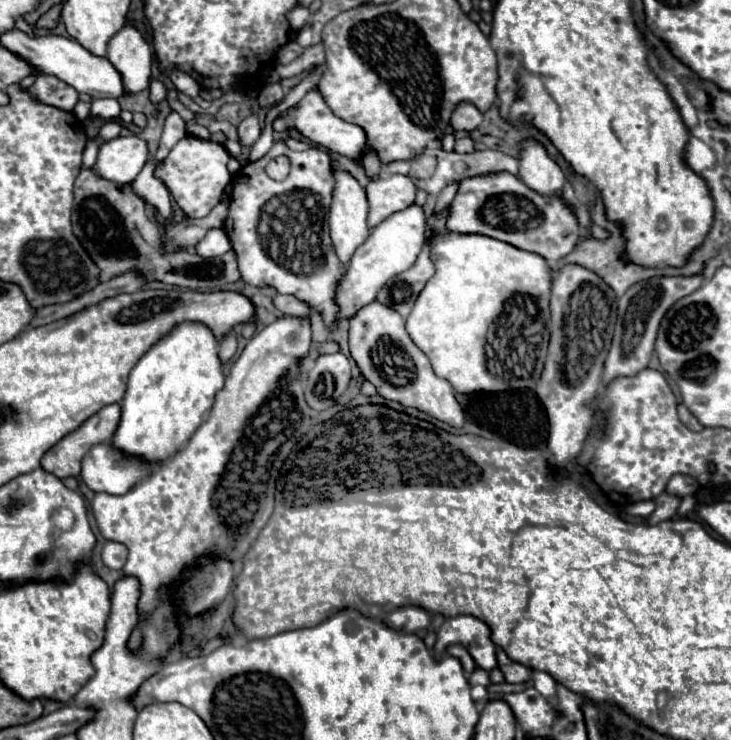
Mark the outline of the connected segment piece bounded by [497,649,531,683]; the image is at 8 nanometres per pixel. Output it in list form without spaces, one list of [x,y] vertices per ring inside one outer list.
[[[497,649],[497,667],[503,671],[507,683],[523,683],[531,673],[531,669],[525,669],[525,665],[511,661],[503,649]]]

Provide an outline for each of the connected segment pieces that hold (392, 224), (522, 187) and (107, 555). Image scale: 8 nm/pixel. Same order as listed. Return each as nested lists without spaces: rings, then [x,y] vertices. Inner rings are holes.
[[[411,205],[391,217],[387,217],[383,223],[379,223],[369,239],[355,251],[355,255],[351,257],[351,265],[345,269],[343,279],[339,281],[339,289],[337,289],[337,303],[341,305],[341,319],[349,319],[355,315],[355,311],[367,303],[371,303],[375,299],[375,295],[381,291],[383,283],[387,283],[387,279],[407,271],[419,251],[423,249],[425,243],[425,211],[421,205]]]
[[[509,173],[463,179],[449,207],[445,227],[461,235],[487,235],[517,249],[537,253],[547,261],[559,261],[561,257],[569,255],[575,243],[581,239],[579,221],[559,195],[541,197],[521,179]],[[527,203],[531,203],[535,209],[527,209]]]
[[[107,541],[103,551],[101,551],[101,557],[103,557],[103,563],[111,569],[121,569],[127,561],[127,547],[121,545],[121,543],[113,543],[113,541]]]

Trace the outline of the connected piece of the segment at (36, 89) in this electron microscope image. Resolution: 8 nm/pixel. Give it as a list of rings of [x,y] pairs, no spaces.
[[[37,81],[29,89],[39,101],[59,107],[63,111],[73,111],[75,103],[79,101],[77,91],[61,81]]]

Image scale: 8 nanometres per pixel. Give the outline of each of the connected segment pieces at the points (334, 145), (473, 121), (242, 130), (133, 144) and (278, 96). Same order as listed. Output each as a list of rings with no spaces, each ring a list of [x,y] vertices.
[[[311,89],[297,105],[295,109],[291,109],[287,115],[275,119],[273,123],[273,129],[275,131],[289,131],[289,129],[297,129],[303,137],[307,137],[309,141],[337,153],[337,155],[343,155],[343,157],[349,157],[349,159],[359,159],[361,157],[361,151],[365,147],[365,131],[357,125],[351,125],[339,117],[333,115],[333,111],[327,107],[323,95],[319,93],[319,89]]]
[[[459,103],[457,109],[453,111],[451,117],[451,127],[453,131],[473,131],[481,125],[483,115],[477,111],[477,107],[473,107],[471,103]]]
[[[249,115],[245,121],[241,121],[241,125],[237,127],[237,135],[239,135],[239,145],[241,147],[251,147],[255,145],[255,141],[261,135],[261,127],[255,115]]]
[[[137,135],[115,137],[99,147],[93,171],[115,183],[131,183],[149,157],[147,143]]]
[[[273,83],[273,85],[265,85],[259,93],[259,105],[261,107],[269,107],[273,105],[275,101],[281,101],[285,95],[281,91],[281,85],[279,83]]]

